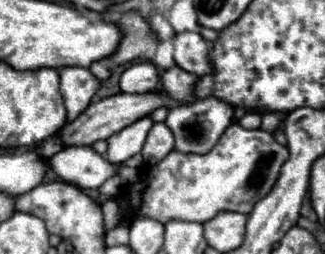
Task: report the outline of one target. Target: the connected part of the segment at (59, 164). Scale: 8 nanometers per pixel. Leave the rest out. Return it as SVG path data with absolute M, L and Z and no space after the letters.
M90 145L64 147L50 159L50 167L62 181L76 185L78 189L98 189L112 175L118 175L126 185L138 179L136 169L108 163Z

